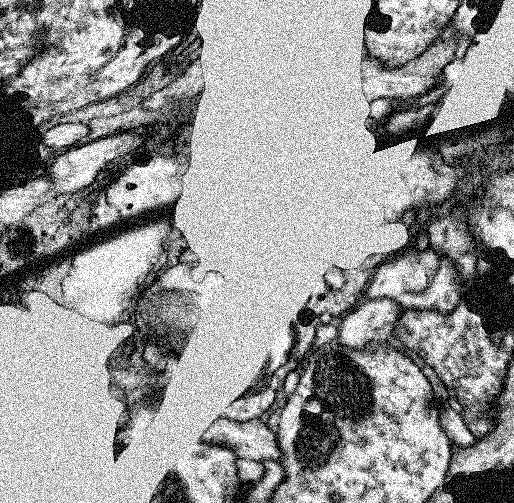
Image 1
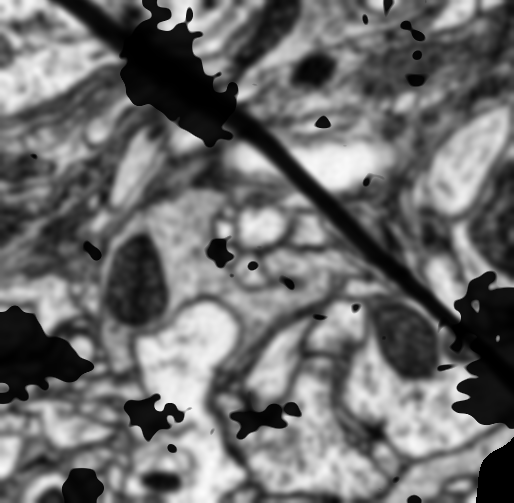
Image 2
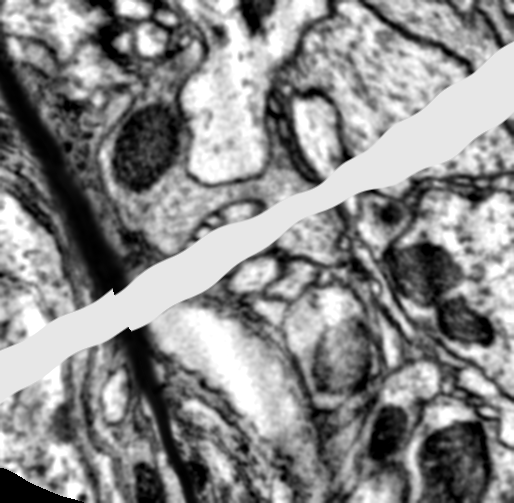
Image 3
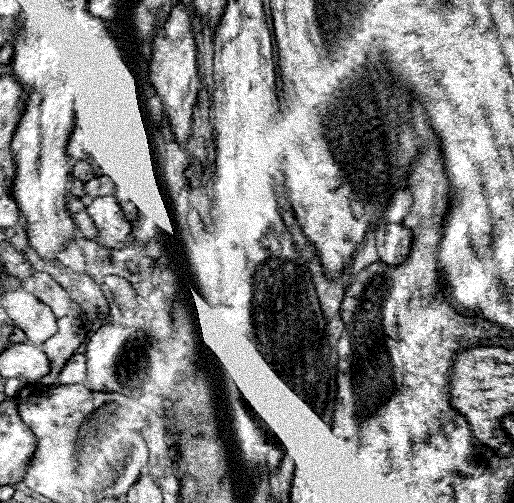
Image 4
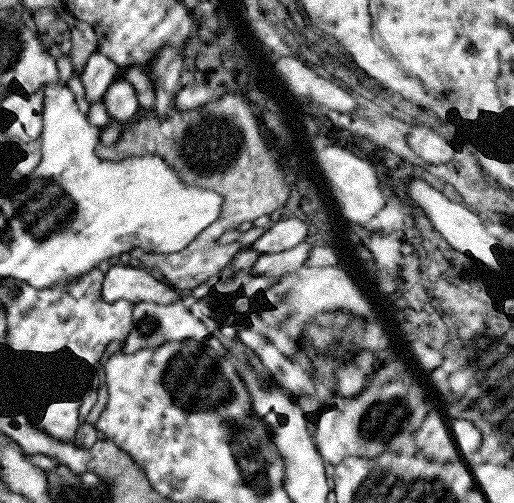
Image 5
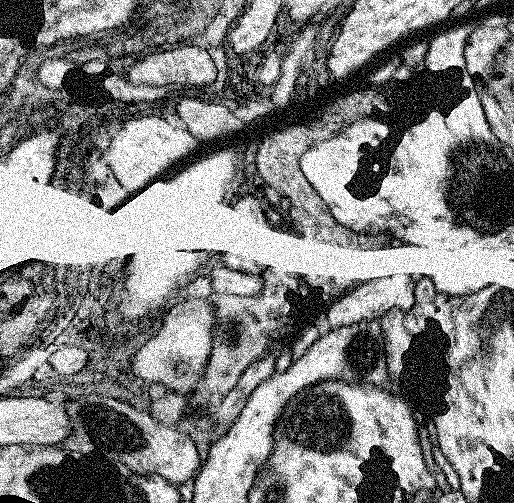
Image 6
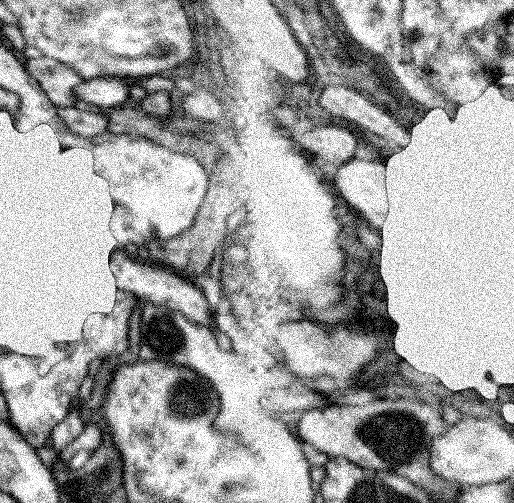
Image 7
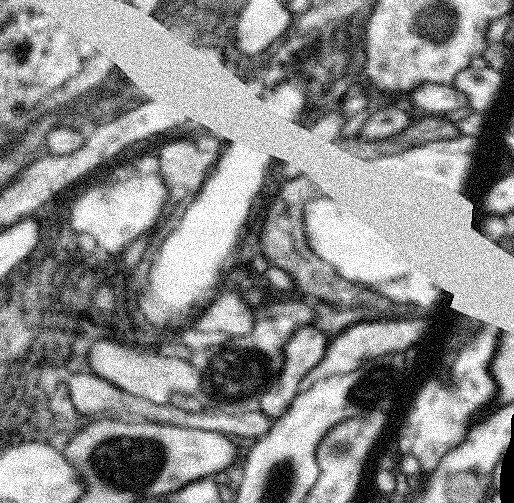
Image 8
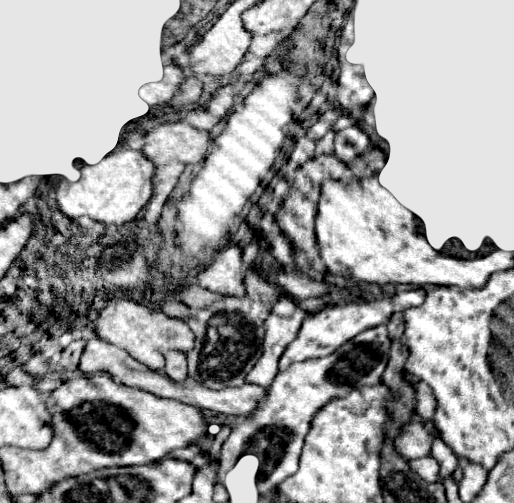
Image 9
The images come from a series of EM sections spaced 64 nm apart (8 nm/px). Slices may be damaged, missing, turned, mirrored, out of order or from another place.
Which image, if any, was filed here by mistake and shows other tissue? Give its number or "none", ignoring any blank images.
4

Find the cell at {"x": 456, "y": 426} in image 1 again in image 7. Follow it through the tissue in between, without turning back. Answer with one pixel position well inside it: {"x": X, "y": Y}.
{"x": 65, "y": 432}

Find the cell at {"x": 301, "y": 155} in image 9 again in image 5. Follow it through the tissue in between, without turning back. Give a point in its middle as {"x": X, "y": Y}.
{"x": 197, "y": 96}

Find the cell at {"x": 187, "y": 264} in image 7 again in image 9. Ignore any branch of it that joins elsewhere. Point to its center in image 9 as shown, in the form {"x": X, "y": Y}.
{"x": 296, "y": 215}

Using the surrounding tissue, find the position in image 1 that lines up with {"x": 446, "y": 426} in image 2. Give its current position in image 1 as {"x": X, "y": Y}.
{"x": 409, "y": 470}

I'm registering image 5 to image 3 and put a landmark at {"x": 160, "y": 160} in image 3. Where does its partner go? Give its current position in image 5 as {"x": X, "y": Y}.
{"x": 217, "y": 168}

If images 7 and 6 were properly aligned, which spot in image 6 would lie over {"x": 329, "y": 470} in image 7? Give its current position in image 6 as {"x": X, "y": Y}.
{"x": 171, "y": 496}

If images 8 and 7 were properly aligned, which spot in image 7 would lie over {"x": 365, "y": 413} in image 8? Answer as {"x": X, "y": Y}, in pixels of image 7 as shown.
{"x": 168, "y": 367}

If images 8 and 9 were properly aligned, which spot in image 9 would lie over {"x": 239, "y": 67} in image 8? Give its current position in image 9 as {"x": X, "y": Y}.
{"x": 209, "y": 84}

